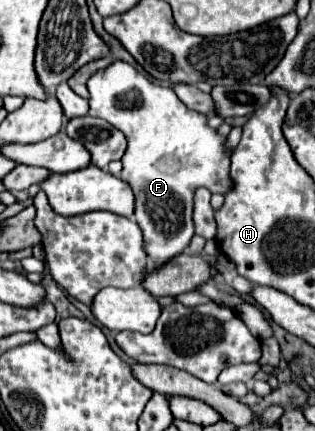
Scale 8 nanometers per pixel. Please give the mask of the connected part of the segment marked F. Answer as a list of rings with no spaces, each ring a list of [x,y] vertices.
[[[121,59],[113,61],[103,71],[97,71],[87,81],[87,89],[91,93],[89,115],[109,121],[127,137],[127,151],[121,159],[123,161],[121,179],[131,183],[131,189],[135,191],[137,197],[135,219],[143,231],[145,253],[153,263],[153,267],[161,267],[173,257],[177,257],[179,253],[183,253],[193,237],[191,207],[193,207],[195,187],[207,187],[213,193],[221,193],[221,195],[225,195],[225,191],[231,189],[231,179],[227,175],[231,153],[227,153],[223,147],[225,137],[221,137],[217,131],[207,127],[207,117],[187,109],[185,103],[175,95],[171,87],[161,87],[151,83],[133,65]]]

